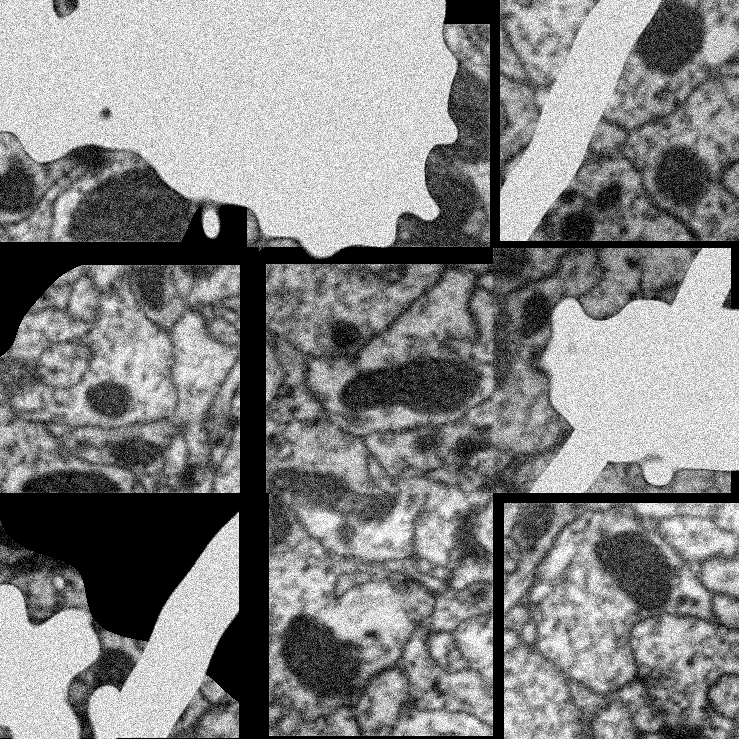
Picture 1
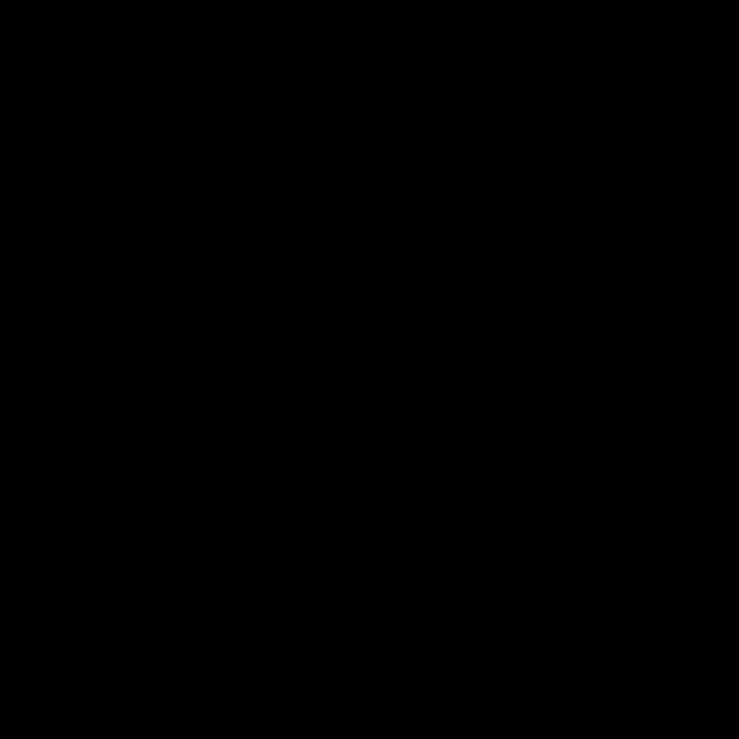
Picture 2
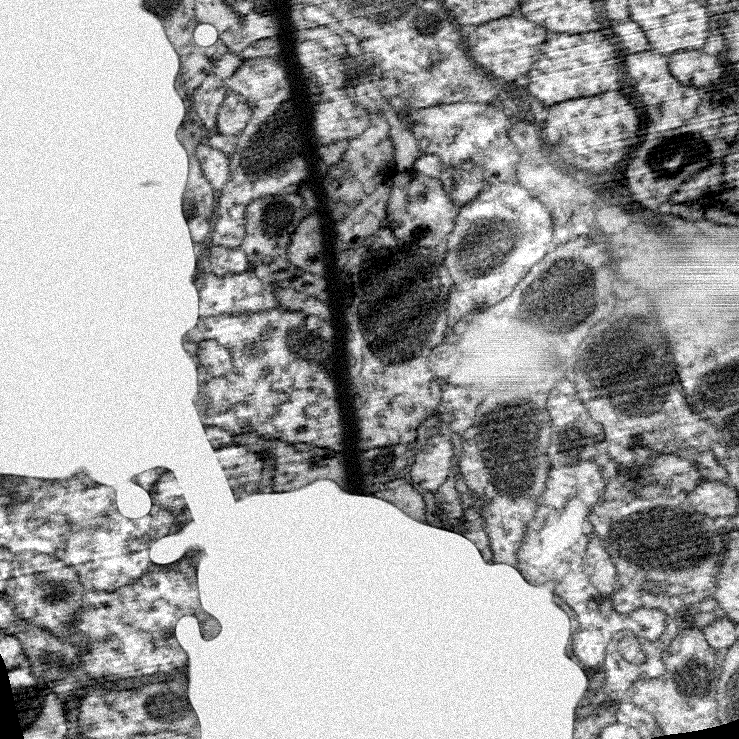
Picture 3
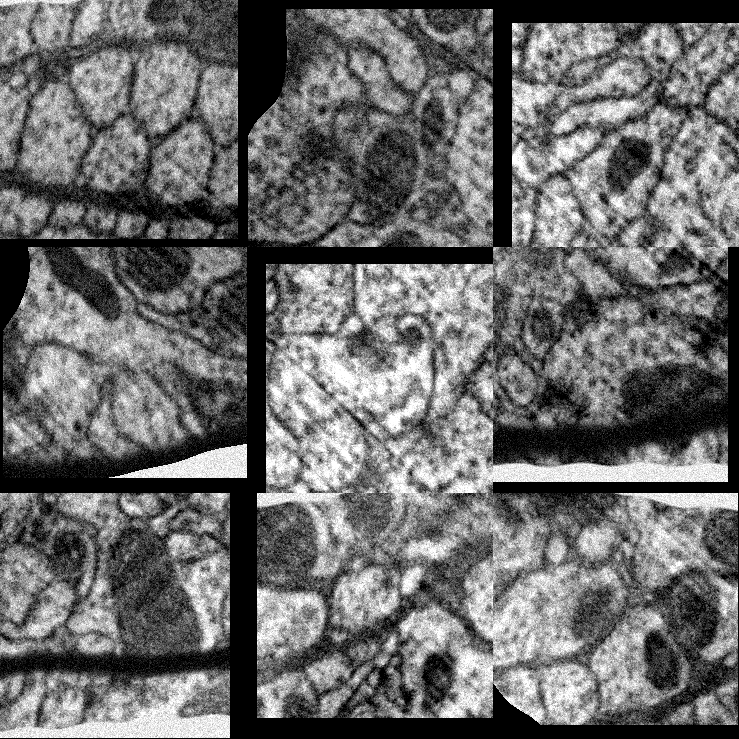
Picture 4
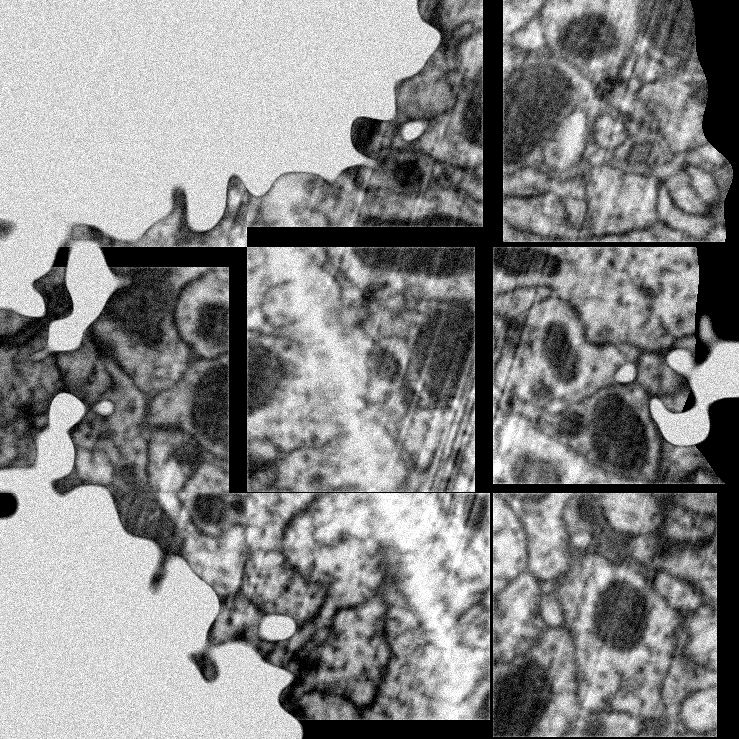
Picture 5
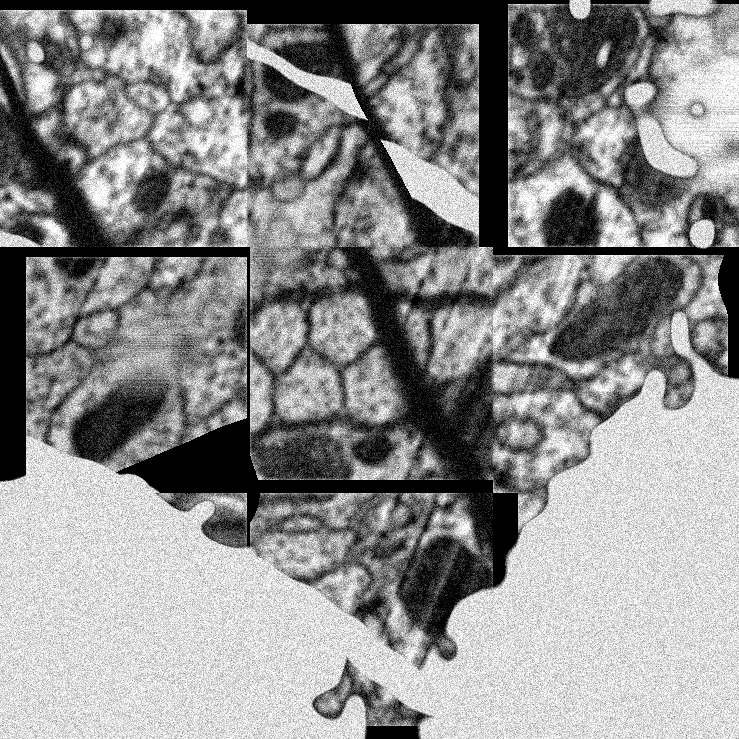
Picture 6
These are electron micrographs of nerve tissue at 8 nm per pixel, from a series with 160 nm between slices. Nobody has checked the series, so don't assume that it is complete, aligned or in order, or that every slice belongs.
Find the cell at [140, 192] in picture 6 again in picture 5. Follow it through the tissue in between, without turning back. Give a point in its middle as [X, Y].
[280, 590]

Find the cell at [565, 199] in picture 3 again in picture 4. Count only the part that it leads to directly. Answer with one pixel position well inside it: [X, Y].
[2, 40]

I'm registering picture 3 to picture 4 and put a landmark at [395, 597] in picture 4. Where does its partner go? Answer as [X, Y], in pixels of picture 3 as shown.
[625, 236]

